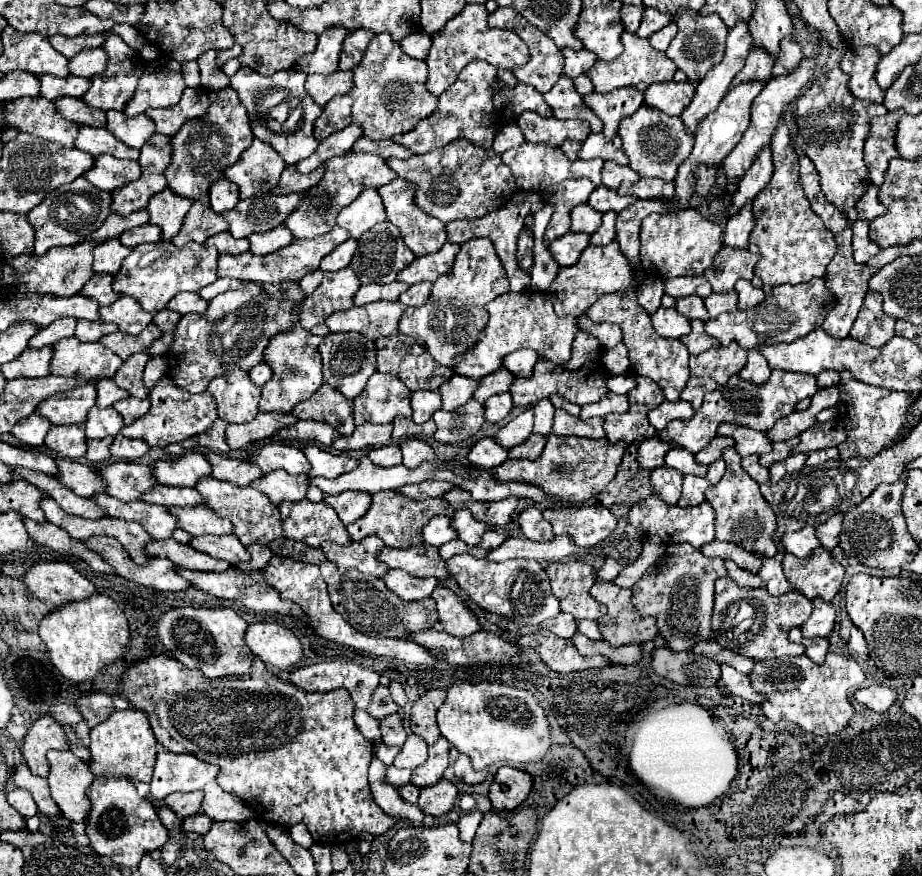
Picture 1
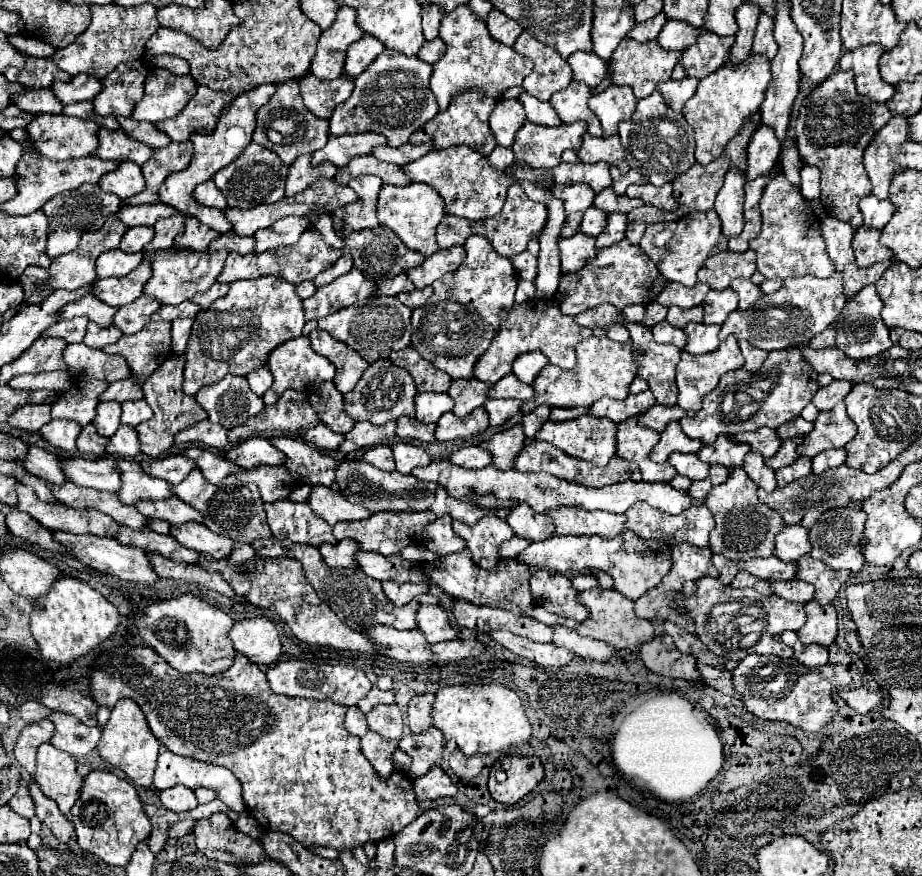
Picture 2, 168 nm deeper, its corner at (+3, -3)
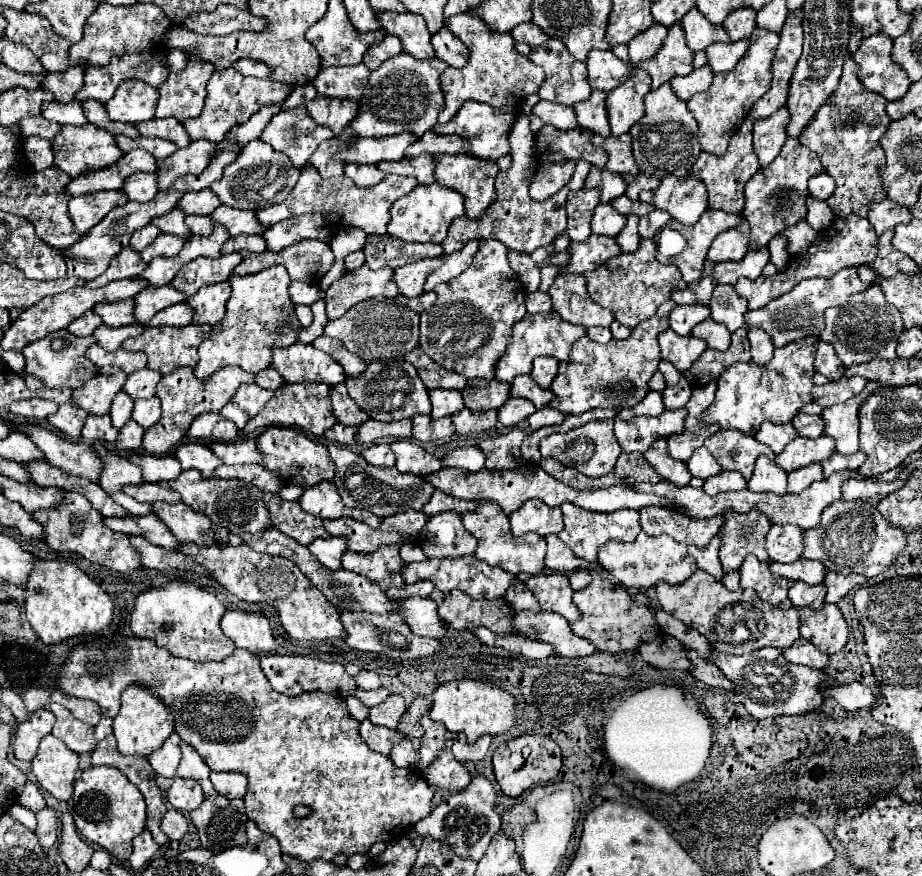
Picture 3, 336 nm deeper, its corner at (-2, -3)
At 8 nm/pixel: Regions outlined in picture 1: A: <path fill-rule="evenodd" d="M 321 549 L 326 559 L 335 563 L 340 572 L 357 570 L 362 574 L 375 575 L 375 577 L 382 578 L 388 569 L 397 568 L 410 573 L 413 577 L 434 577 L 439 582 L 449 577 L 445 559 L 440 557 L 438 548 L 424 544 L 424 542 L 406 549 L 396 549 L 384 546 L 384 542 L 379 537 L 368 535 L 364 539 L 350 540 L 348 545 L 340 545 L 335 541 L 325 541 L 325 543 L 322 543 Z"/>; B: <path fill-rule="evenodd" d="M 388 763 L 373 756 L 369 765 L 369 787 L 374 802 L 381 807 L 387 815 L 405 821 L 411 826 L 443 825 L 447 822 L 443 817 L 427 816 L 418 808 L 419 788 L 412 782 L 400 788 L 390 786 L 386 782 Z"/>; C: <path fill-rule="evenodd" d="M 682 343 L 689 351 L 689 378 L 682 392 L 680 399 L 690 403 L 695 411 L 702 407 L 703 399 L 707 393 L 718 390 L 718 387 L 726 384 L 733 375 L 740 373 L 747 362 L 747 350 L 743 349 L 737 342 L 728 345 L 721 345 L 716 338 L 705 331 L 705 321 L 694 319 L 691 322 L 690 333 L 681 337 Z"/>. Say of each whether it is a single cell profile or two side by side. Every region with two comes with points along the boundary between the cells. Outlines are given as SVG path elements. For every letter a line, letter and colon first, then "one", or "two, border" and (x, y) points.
A: two, border (384, 546), (377, 553), (376, 557), (389, 568)
B: two, border (398, 788), (397, 791), (403, 798), (416, 804)
C: two, border (720, 345), (712, 346), (699, 354), (690, 355)

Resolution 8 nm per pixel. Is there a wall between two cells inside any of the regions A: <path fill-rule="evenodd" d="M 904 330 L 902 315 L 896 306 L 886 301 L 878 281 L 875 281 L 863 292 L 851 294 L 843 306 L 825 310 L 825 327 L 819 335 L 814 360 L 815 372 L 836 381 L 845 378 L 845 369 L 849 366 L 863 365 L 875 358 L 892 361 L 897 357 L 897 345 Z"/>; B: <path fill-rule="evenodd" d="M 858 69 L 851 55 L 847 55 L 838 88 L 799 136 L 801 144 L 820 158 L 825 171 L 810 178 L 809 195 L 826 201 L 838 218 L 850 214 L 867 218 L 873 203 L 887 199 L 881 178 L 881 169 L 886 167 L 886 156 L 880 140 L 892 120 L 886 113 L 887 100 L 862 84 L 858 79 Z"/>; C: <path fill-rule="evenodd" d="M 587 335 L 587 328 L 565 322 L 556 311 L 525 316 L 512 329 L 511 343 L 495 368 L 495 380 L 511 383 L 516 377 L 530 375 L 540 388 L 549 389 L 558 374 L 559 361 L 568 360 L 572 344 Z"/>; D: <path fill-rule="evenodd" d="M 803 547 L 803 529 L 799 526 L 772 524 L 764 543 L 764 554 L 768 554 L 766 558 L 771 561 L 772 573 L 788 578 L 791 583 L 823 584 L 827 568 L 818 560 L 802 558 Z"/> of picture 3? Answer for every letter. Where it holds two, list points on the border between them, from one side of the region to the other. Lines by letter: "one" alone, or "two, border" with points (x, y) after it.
A: two, border (819, 341), (827, 342), (832, 347), (835, 356), (845, 368)
B: two, border (825, 173), (834, 180), (835, 188), (831, 195), (824, 200)
C: two, border (558, 361), (552, 356), (539, 355), (532, 362), (530, 374)
D: two, border (801, 557), (791, 562), (771, 562)

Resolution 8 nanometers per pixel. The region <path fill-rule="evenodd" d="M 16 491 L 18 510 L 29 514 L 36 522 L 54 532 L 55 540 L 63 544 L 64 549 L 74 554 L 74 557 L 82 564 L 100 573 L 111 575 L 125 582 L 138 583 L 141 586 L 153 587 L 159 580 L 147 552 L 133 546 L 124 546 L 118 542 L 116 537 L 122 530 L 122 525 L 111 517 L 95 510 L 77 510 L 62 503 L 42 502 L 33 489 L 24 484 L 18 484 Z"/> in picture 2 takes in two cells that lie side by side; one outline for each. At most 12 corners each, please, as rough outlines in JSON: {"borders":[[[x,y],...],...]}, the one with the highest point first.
{"borders":[[[18,484],[18,510],[54,533],[116,538],[122,525],[99,511],[42,502]],[[55,532],[82,564],[153,587],[159,580],[144,550],[116,538]]]}

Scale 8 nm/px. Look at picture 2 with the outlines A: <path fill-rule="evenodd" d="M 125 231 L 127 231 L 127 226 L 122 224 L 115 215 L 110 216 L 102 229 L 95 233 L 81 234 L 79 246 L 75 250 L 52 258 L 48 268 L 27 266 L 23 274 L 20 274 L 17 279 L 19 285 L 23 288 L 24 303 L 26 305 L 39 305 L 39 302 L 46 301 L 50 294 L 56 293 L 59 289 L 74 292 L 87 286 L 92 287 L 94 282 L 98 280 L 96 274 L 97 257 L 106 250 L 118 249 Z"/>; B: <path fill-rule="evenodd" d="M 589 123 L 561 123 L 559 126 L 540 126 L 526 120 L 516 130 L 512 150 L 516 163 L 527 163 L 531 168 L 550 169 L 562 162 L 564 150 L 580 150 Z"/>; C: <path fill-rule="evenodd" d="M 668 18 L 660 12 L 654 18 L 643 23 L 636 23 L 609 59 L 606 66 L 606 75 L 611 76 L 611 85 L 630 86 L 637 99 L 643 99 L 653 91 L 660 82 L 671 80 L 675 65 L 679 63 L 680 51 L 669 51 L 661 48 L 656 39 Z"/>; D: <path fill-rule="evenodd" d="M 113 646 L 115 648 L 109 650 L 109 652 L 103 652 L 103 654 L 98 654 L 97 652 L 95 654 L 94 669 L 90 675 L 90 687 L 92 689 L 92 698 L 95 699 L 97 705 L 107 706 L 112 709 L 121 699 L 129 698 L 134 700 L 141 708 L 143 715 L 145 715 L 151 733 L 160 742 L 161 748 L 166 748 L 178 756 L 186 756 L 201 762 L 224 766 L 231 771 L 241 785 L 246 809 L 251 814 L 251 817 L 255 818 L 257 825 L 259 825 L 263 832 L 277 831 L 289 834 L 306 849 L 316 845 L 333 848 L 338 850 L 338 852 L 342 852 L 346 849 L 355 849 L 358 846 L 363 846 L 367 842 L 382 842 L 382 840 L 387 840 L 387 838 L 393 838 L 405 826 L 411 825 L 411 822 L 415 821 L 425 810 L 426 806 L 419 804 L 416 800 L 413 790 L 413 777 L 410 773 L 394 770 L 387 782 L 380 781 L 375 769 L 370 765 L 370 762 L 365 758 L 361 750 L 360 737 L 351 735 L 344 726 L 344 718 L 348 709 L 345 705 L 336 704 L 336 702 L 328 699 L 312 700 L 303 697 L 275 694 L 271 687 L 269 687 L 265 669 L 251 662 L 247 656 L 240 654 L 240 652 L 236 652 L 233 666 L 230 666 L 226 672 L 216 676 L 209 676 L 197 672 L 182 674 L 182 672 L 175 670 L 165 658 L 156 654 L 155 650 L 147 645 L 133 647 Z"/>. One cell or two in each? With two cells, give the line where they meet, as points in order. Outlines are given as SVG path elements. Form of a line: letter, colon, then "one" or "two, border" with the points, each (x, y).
A: one
B: one
C: two, border (628, 37), (638, 41), (655, 40)
D: one

